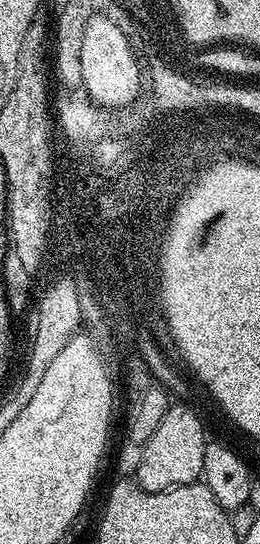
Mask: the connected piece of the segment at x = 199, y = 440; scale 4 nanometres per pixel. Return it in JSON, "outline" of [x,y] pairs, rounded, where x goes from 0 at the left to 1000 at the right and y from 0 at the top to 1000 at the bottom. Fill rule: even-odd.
{"outline":[[[712,750],[650,756],[596,783],[596,798],[546,827],[519,866],[519,886],[569,904],[635,904],[650,897],[685,897],[777,881],[781,835],[796,814],[796,794],[773,779],[758,779],[758,765],[742,757],[712,757]]]}

